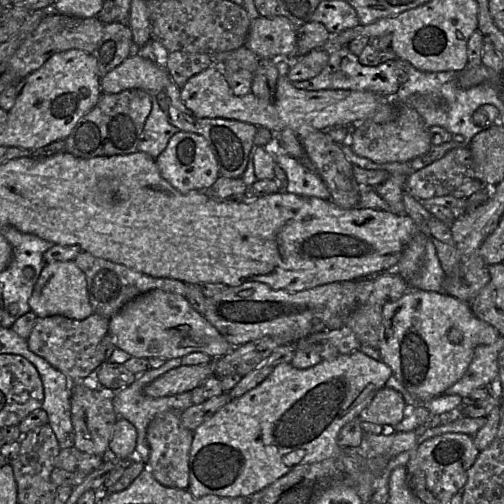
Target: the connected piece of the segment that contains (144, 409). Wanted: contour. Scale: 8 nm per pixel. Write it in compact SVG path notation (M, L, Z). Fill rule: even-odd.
M173 358L167 360L161 367L155 369L148 369L143 374L137 376L137 378L129 386L113 393L113 406L116 414L118 415L118 417L124 418L131 422L135 426L137 431L136 449L134 456L130 461L141 461L147 465L150 448L146 439L146 431L150 421L154 417L167 411L182 412L183 410L193 405L191 399L191 392L189 391L159 398L149 397L144 394L145 386L147 386L149 383L151 383L167 371L179 367L181 365L182 358Z

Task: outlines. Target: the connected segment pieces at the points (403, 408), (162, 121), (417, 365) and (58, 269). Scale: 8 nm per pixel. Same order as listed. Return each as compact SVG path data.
M384 386L363 410L360 418L382 426L395 426L405 417L408 409L399 392Z
M157 93L150 94L152 95L152 110L146 120L138 150L157 159L179 129L170 123L167 113L160 108Z
M408 290L398 300L387 302L382 309L379 353L381 355L381 360L391 368L393 376L395 376L395 378L405 387L405 389L413 396L417 403L424 405L430 400L443 395L448 388L450 388L453 384L462 378L472 361L474 350L477 346L493 344L499 336L500 333L496 328L475 316L470 307L470 304L460 301L445 293L423 290Z
M73 260L44 265L33 287L29 306L37 317L62 315L82 320L94 313L88 297L86 276Z

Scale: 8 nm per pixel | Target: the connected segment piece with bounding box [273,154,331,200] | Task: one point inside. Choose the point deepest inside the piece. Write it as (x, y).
(302, 181)

